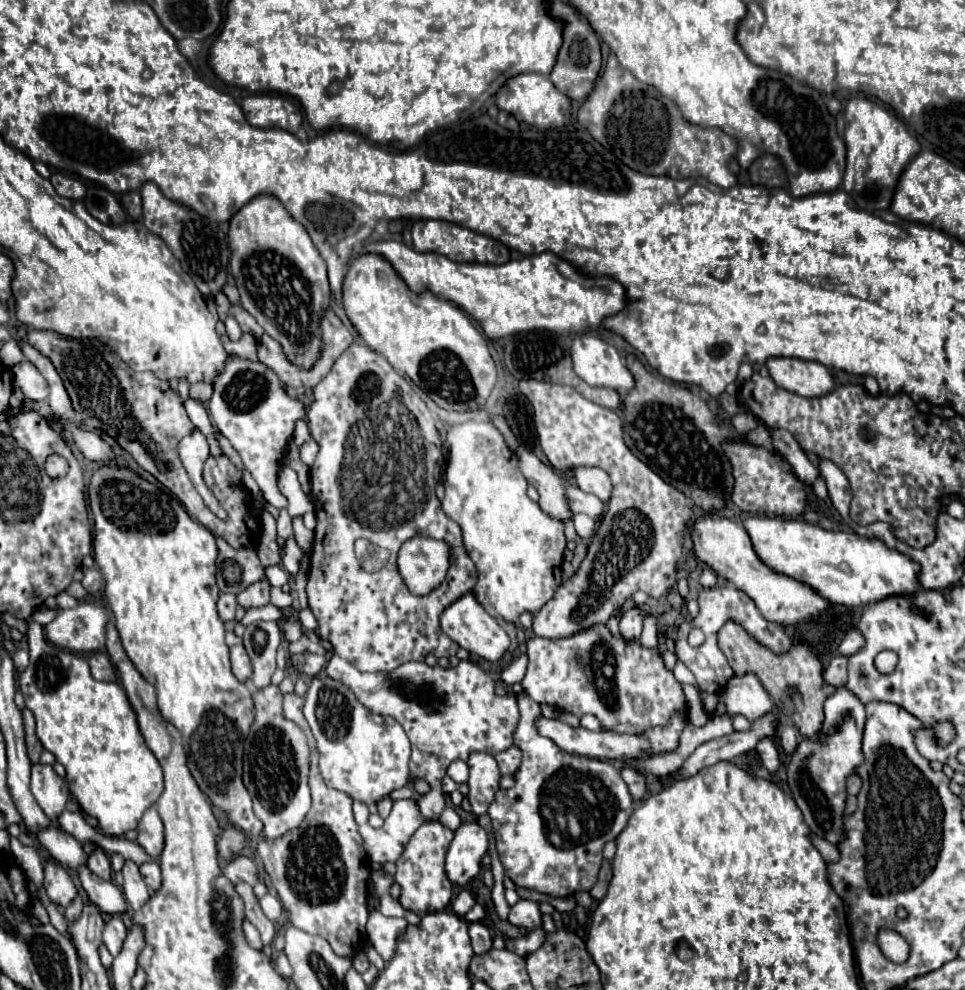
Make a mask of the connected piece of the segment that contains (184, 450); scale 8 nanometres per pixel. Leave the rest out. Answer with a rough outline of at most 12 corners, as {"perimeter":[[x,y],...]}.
{"perimeter":[[193,430],[179,442],[181,462],[203,502],[217,518],[227,518],[201,478],[209,456],[207,438]]}

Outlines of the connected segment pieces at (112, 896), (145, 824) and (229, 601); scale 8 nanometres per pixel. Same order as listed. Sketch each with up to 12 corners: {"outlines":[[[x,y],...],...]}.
{"outlines":[[[87,866],[79,880],[89,900],[105,914],[125,914],[123,892]],[[155,806],[143,814],[137,844],[149,856],[163,852],[165,834]],[[221,594],[217,610],[223,622],[235,618],[235,594]]]}

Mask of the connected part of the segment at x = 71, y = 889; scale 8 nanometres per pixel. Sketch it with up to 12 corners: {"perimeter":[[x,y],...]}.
{"perimeter":[[47,862],[43,888],[49,900],[67,906],[77,894],[69,872]]}

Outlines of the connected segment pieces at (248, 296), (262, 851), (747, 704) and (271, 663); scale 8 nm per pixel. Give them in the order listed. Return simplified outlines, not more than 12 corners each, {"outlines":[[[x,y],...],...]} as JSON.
{"outlines":[[[275,196],[229,220],[241,306],[313,366],[325,260]],[[311,746],[313,806],[259,858],[289,922],[355,956],[369,868],[353,800],[325,786]],[[755,674],[733,676],[729,714],[753,722],[765,710],[777,710]],[[277,622],[245,628],[253,686],[265,688],[275,672],[283,632]]]}

